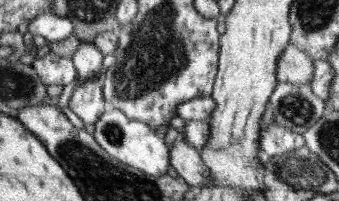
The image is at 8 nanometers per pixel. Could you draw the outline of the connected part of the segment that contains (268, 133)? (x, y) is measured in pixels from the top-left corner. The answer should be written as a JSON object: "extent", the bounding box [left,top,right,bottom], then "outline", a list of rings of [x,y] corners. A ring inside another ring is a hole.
{"extent":[259,120,305,157],"outline":[[[274,120],[266,129],[261,129],[259,146],[263,157],[274,157],[305,149],[305,139],[303,134],[294,133]]]}

